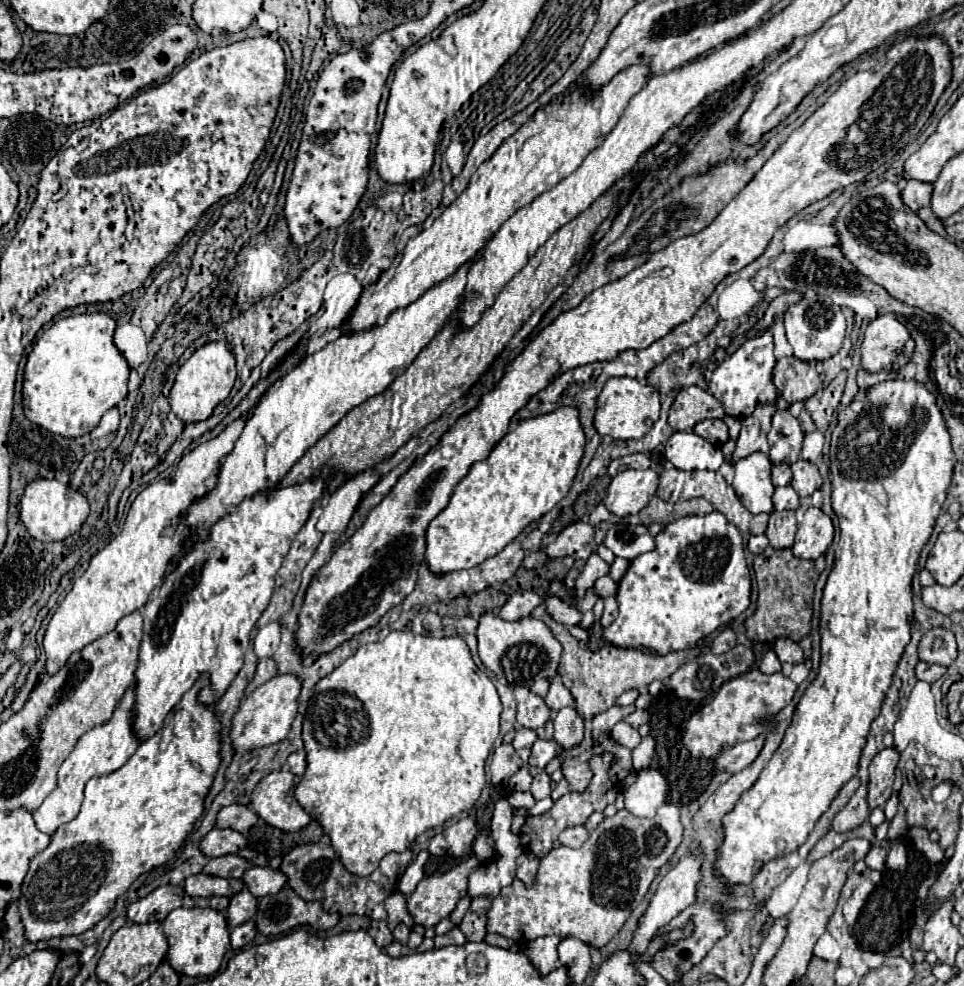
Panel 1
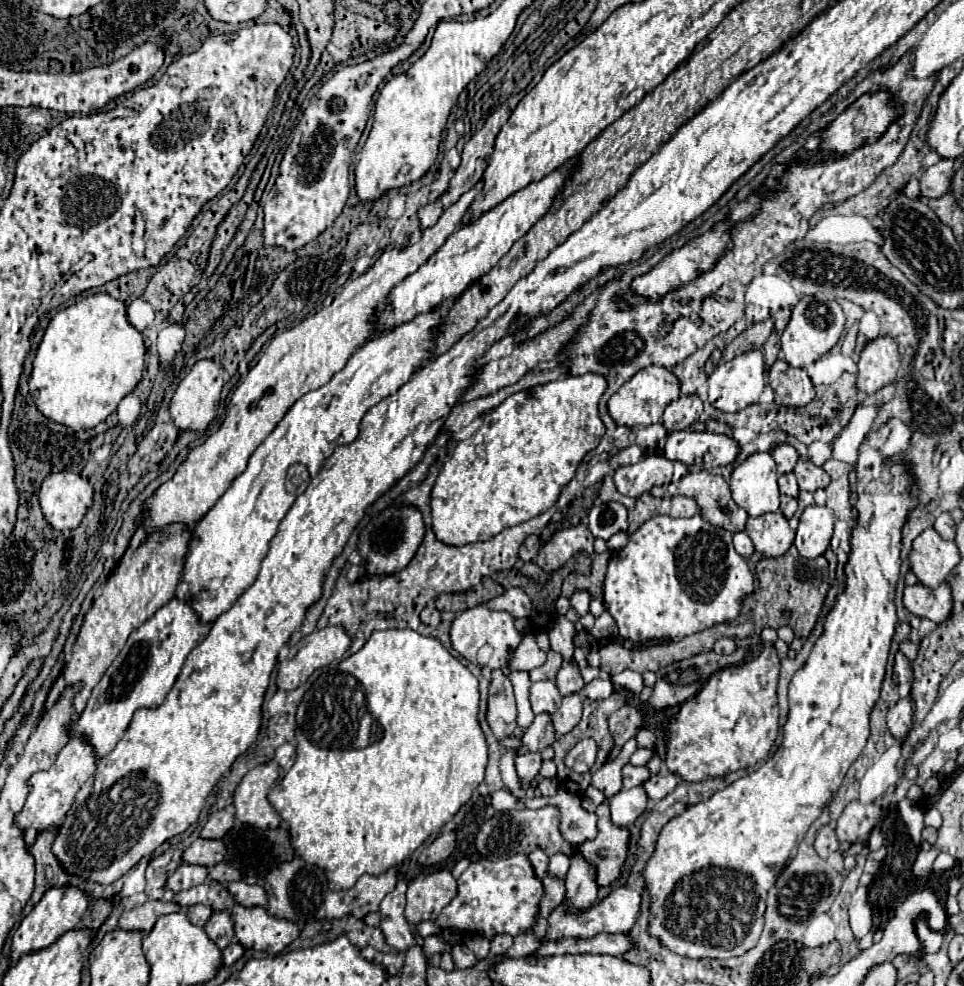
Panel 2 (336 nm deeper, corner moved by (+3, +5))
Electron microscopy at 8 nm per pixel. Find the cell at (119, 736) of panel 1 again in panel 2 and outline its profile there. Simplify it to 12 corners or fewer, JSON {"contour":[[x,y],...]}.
{"contour":[[178,599],[128,637],[70,737],[98,759],[164,703],[204,639]]}

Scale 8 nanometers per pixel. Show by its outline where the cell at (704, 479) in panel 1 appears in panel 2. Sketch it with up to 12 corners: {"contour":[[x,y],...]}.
{"contour":[[691,471],[677,495],[696,497],[708,523],[744,531],[748,513],[722,475]]}

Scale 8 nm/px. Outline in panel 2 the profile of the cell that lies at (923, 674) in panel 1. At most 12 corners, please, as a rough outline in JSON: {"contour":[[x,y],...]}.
{"contour":[[896,653],[894,673],[898,681],[912,677],[912,663],[904,653]]}

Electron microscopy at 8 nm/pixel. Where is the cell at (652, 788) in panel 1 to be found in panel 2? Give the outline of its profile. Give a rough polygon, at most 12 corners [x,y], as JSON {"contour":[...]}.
{"contour":[[644,787],[618,791],[610,799],[612,823],[632,825],[646,811]]}

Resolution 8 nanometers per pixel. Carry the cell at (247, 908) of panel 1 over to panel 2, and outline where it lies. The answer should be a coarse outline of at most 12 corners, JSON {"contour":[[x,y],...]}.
{"contour":[[214,911],[204,931],[220,949],[234,939],[230,911]]}

